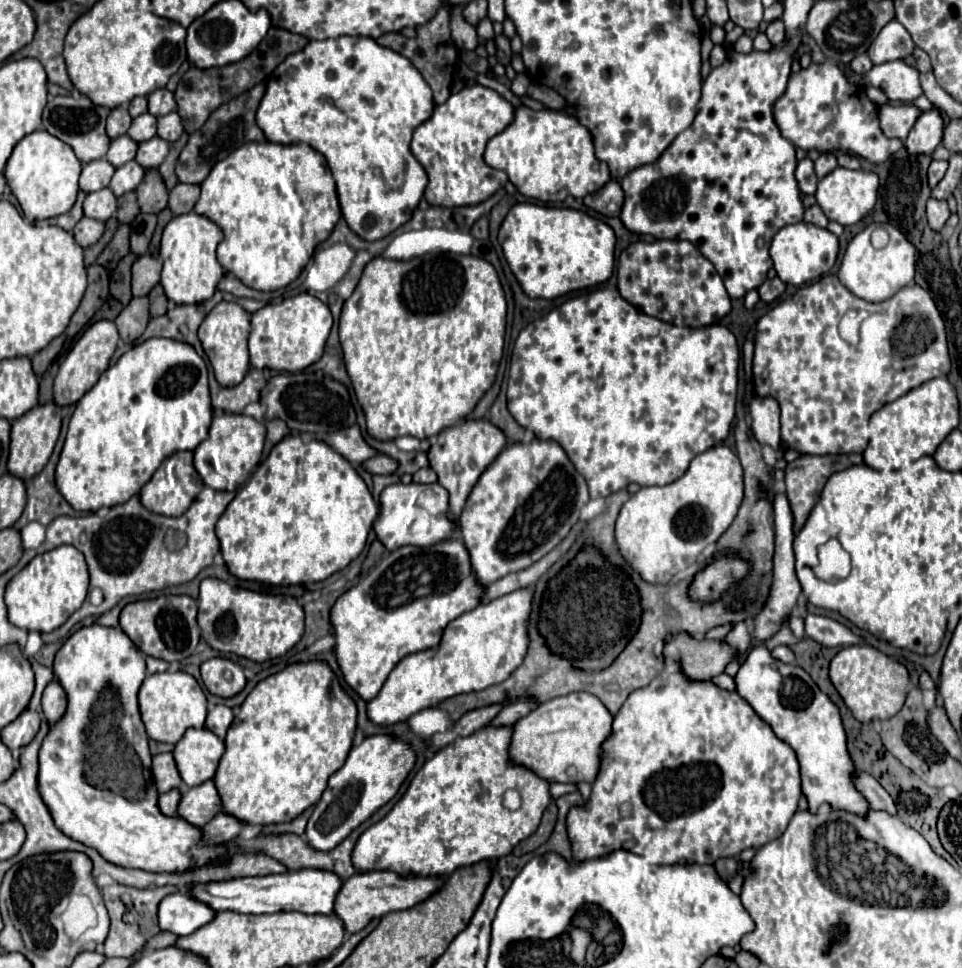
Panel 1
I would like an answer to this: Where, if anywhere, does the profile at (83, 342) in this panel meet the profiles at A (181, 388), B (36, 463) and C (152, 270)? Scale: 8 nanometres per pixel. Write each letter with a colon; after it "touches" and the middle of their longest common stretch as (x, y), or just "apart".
A: touches (92, 387)
B: touches (57, 404)
C: apart

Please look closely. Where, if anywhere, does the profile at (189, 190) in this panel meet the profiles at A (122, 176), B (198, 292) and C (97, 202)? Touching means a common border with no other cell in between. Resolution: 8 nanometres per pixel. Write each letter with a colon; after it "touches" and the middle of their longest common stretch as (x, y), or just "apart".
A: apart
B: touches (184, 213)
C: apart

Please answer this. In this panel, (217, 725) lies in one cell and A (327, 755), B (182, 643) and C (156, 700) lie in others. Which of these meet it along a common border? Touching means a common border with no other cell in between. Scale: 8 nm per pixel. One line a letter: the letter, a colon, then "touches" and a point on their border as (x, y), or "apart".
A: touches (228, 727)
B: apart
C: touches (206, 716)

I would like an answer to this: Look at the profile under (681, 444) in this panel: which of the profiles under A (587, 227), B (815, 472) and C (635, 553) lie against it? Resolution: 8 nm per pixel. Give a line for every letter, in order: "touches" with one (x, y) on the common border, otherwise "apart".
A: touches (596, 287)
B: apart
C: touches (685, 470)

